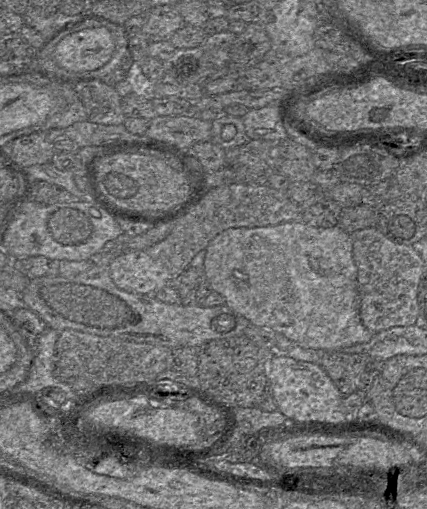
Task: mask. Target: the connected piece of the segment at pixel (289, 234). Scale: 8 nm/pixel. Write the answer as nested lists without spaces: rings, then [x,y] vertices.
[[[291,220],[276,225],[255,228],[229,228],[218,234],[206,247],[204,259],[205,276],[212,288],[221,294],[230,309],[248,319],[252,325],[272,329],[275,333],[285,335],[293,345],[315,351],[338,351],[355,344],[365,343],[373,337],[373,332],[364,326],[360,317],[360,295],[358,291],[358,268],[354,261],[351,234],[339,225],[317,227],[302,220]]]

